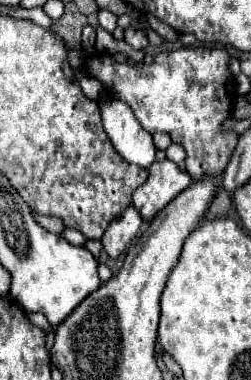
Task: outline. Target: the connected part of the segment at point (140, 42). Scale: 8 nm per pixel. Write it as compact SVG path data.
M133 27L125 29L125 43L131 45L133 49L145 49L149 45L147 35L143 31L139 31L139 29L133 29Z

